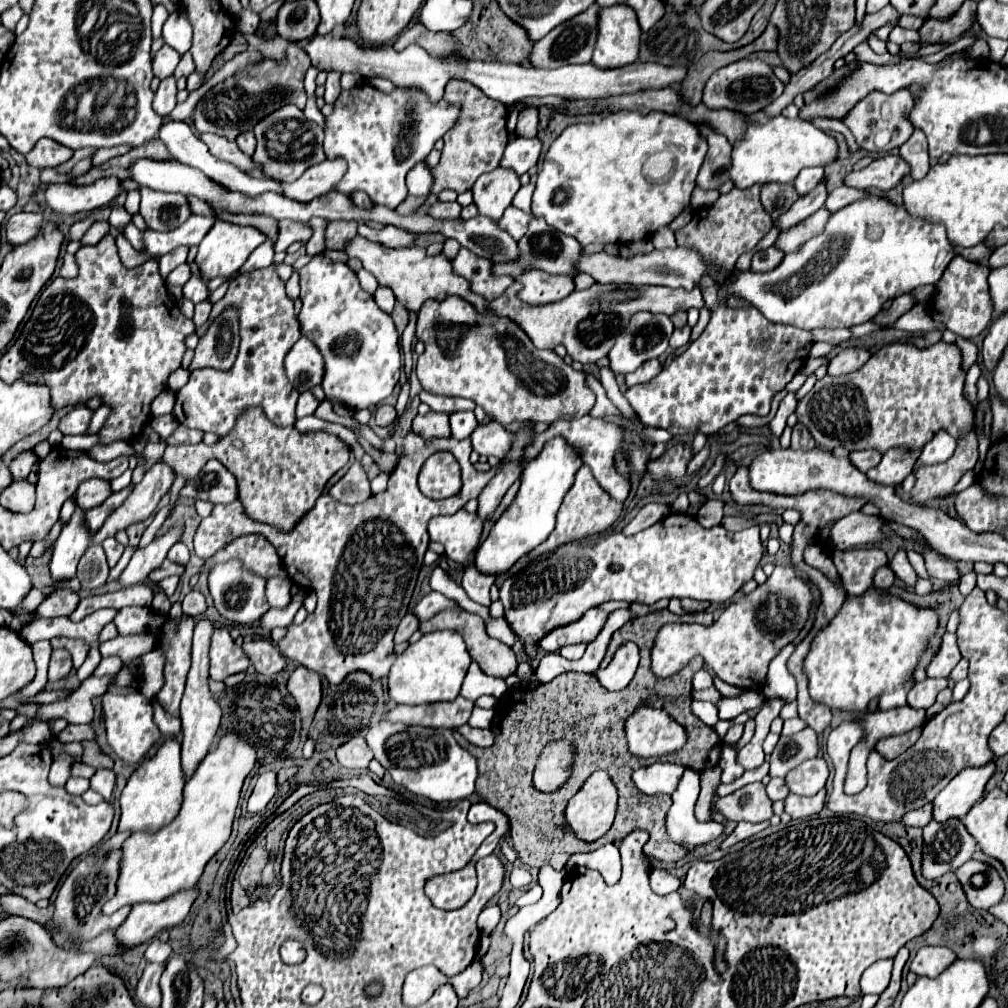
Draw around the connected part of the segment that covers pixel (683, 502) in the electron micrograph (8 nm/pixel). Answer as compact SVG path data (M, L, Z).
M680 488L680 495L671 505L671 513L685 513L689 508L688 492Z

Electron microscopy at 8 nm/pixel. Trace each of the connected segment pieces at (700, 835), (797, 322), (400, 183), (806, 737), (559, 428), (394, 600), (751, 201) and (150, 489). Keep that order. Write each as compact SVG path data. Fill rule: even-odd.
M687 769L677 791L671 795L673 805L667 813L665 819L665 827L667 827L667 835L671 837L673 843L683 845L687 849L695 849L699 845L707 845L713 839L717 839L723 829L725 823L699 823L693 815L695 811L695 803L699 797L699 773Z
M871 195L863 201L855 201L831 215L825 231L811 241L807 241L797 253L787 253L779 267L769 273L745 271L729 287L729 293L741 295L753 307L757 307L771 323L795 325L799 329L815 327L851 327L869 321L879 313L885 301L909 293L919 285L935 285L943 275L945 267L957 253L947 241L943 225L927 223L911 217L903 207L895 205L887 197Z
M357 85L341 91L335 101L335 111L327 117L325 127L327 157L343 157L349 163L345 177L335 189L345 195L365 191L373 203L395 209L407 197L407 171L429 155L435 141L451 129L457 113L457 105L447 105L445 101L431 103L421 91L415 89L397 87L387 95L375 87Z
M805 727L803 731L785 737L781 735L779 743L775 745L769 763L771 763L771 777L785 777L793 767L797 767L799 763L803 763L805 759L815 757L819 751L817 745L817 733L809 727Z
M591 415L587 417L579 417L575 421L555 421L549 425L549 429L545 429L543 433L537 433L529 445L525 445L523 449L523 457L521 457L521 465L527 467L527 463L531 463L543 449L543 445L547 441L551 441L553 437L563 437L575 451L577 455L581 457L583 465L589 465L595 479L599 481L599 485L615 499L615 501L625 501L627 495L629 495L629 489L631 489L631 483L621 477L615 469L613 469L613 455L615 451L623 445L623 437L621 437L621 425L617 421L607 421L607 419L595 419Z
M409 433L403 443L403 459L391 473L383 493L371 495L359 505L343 505L329 495L321 495L313 509L309 509L289 531L247 517L243 513L243 503L239 501L215 505L213 513L202 519L195 533L195 553L201 559L209 559L217 549L239 535L265 535L275 545L291 581L317 593L317 609L301 625L289 627L287 635L277 643L279 651L299 665L325 675L333 685L343 683L345 675L357 669L371 673L373 679L383 679L397 659L393 635L409 609L417 575L423 565L429 543L427 521L435 515L453 515L459 511L469 499L475 499L497 473L495 467L481 473L471 465L470 438L449 439L435 439L431 445L425 445L423 439ZM449 447L461 465L461 491L441 501L427 499L417 487L419 469L427 457L437 451L449 451Z
M753 185L751 189L733 189L727 195L721 195L713 205L697 209L691 223L675 233L677 245L699 251L701 257L711 265L711 271L719 271L719 267L733 269L737 259L743 253L753 251L773 227L771 215L761 205L759 191L759 185Z
M159 461L157 465L153 465L145 473L143 481L125 499L125 503L119 509L115 509L115 513L111 513L111 517L107 517L107 521L103 523L99 533L95 533L91 543L101 545L111 535L111 531L115 531L115 535L117 535L119 531L127 529L129 525L145 521L155 511L161 497L169 491L173 479L175 479L175 475L165 463Z

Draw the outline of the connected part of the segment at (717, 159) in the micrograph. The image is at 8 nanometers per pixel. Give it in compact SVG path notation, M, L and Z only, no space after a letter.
M699 125L703 137L709 143L707 157L703 161L703 167L697 175L697 187L709 191L709 189L719 189L725 181L729 181L729 169L731 169L731 143L727 141L725 135L715 133L707 125Z

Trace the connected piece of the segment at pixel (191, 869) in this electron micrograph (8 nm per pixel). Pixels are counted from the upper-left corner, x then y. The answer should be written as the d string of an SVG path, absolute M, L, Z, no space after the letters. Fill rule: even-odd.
M233 733L223 735L217 749L209 751L195 775L185 783L183 803L177 817L155 835L133 833L123 843L117 891L115 897L103 905L103 913L109 915L123 905L135 905L141 901L163 901L179 891L193 889L203 875L207 861L231 835L241 785L253 765L255 749L249 743L239 741Z

